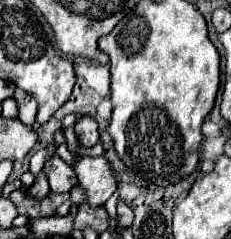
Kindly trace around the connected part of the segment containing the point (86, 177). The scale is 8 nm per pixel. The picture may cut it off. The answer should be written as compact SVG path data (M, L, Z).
M81 156L75 172L79 174L79 184L87 190L87 204L91 208L103 206L117 190L115 174L105 156Z

